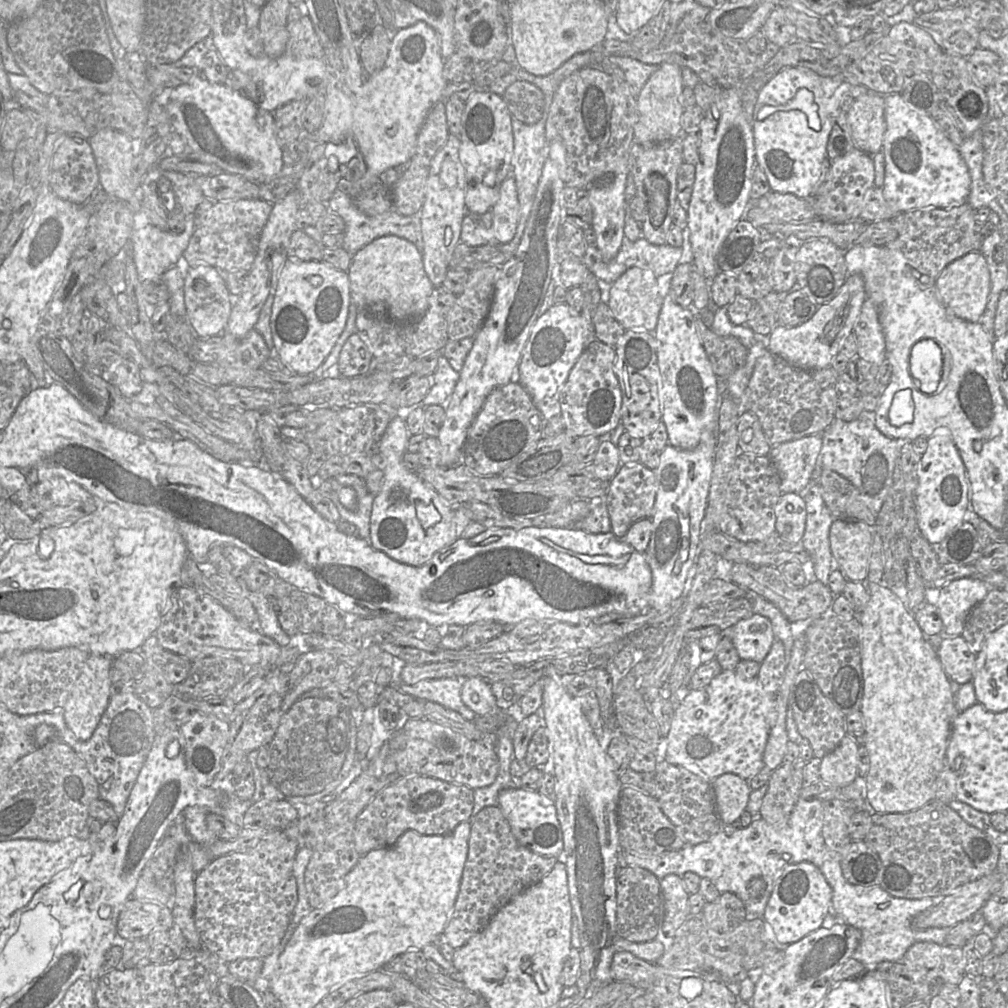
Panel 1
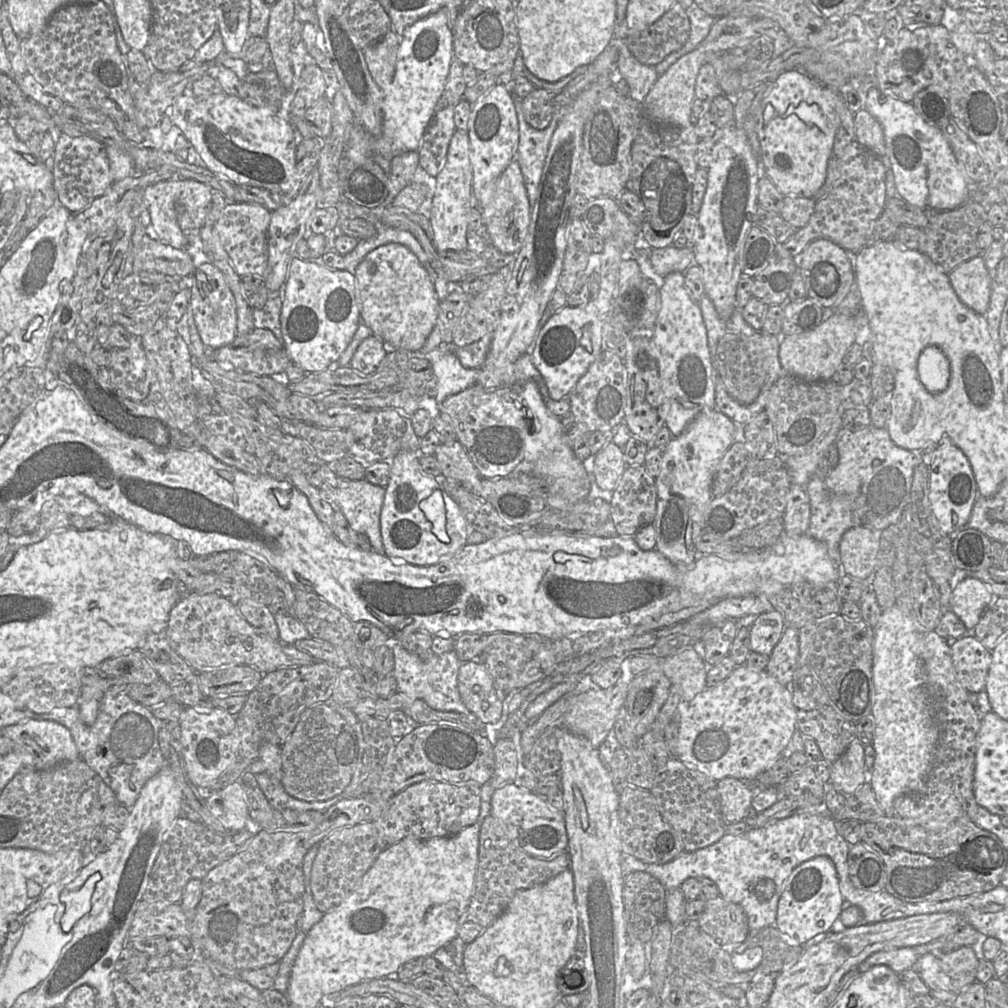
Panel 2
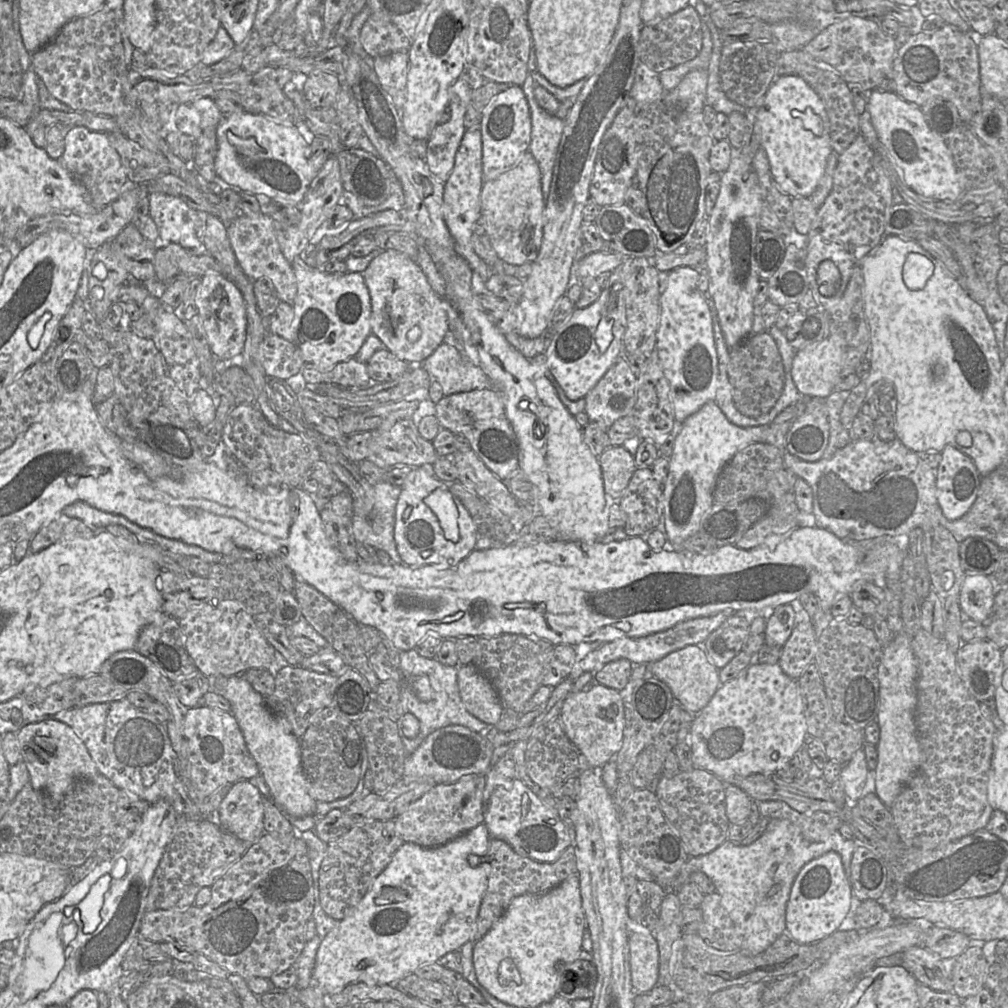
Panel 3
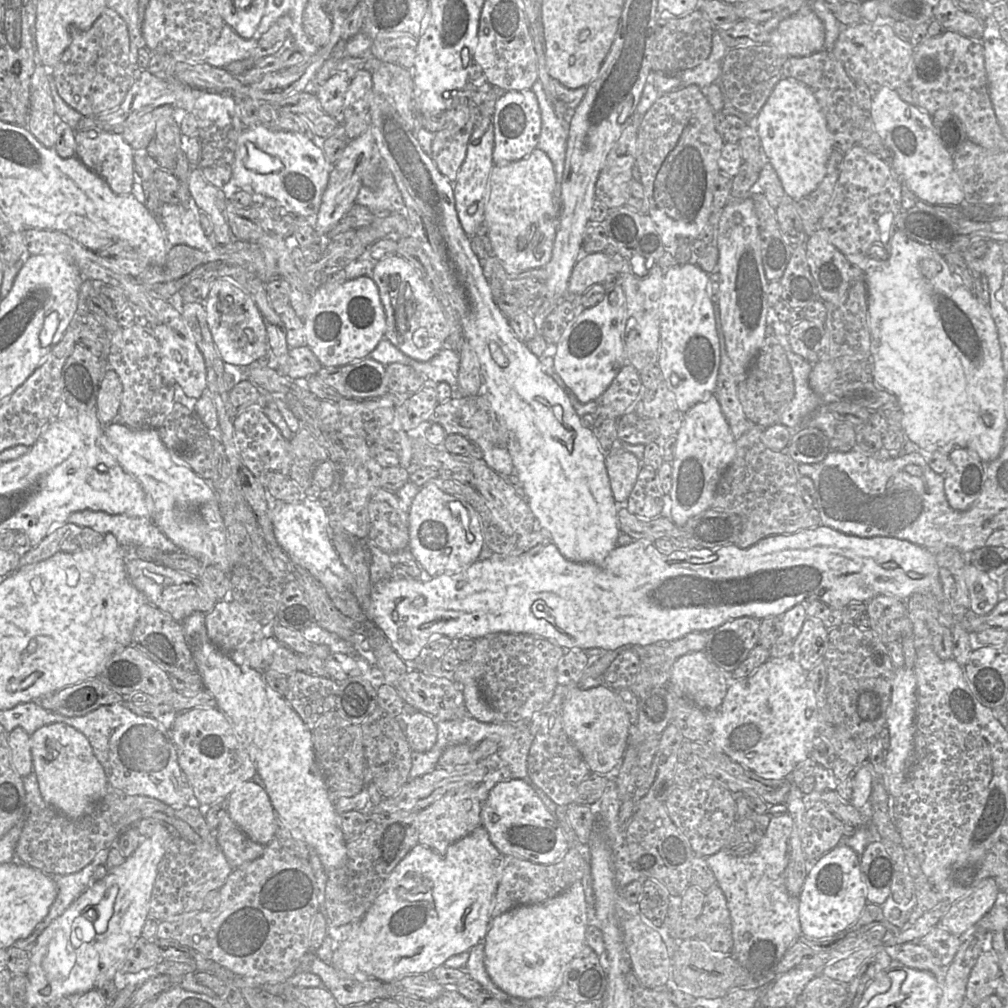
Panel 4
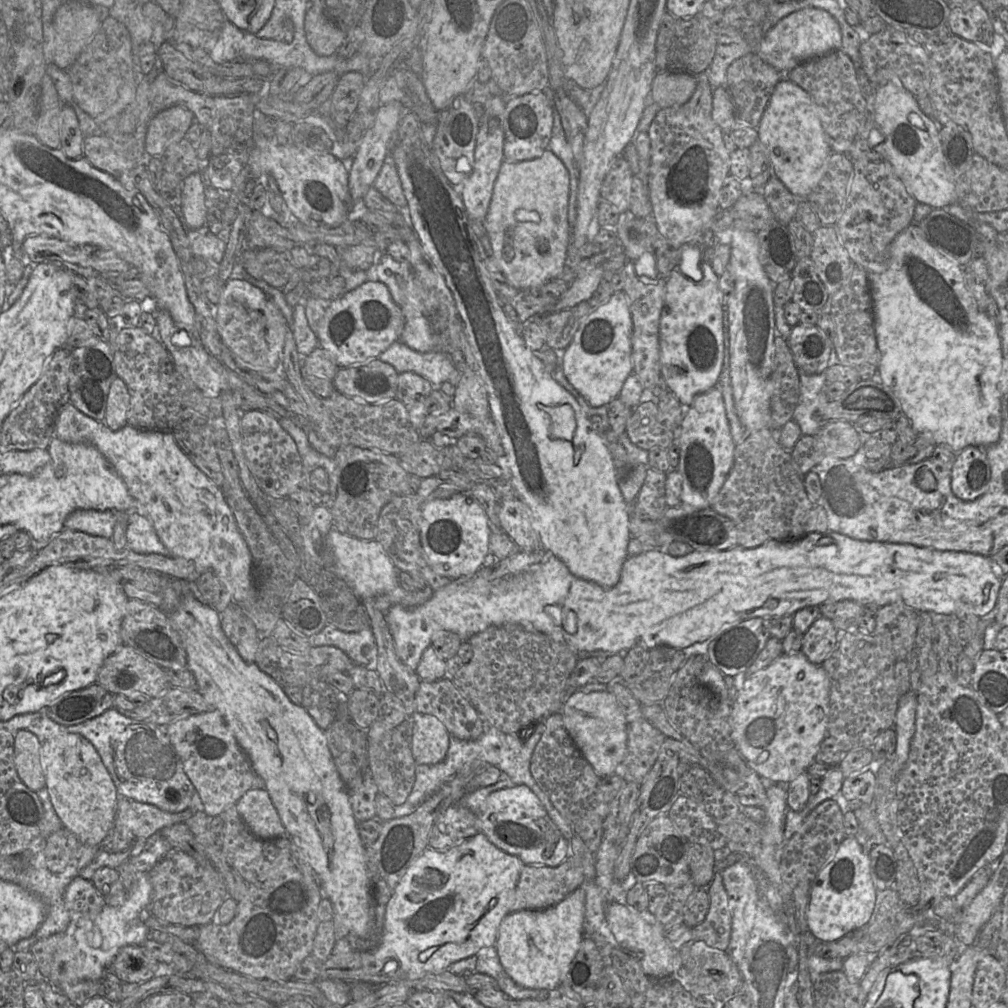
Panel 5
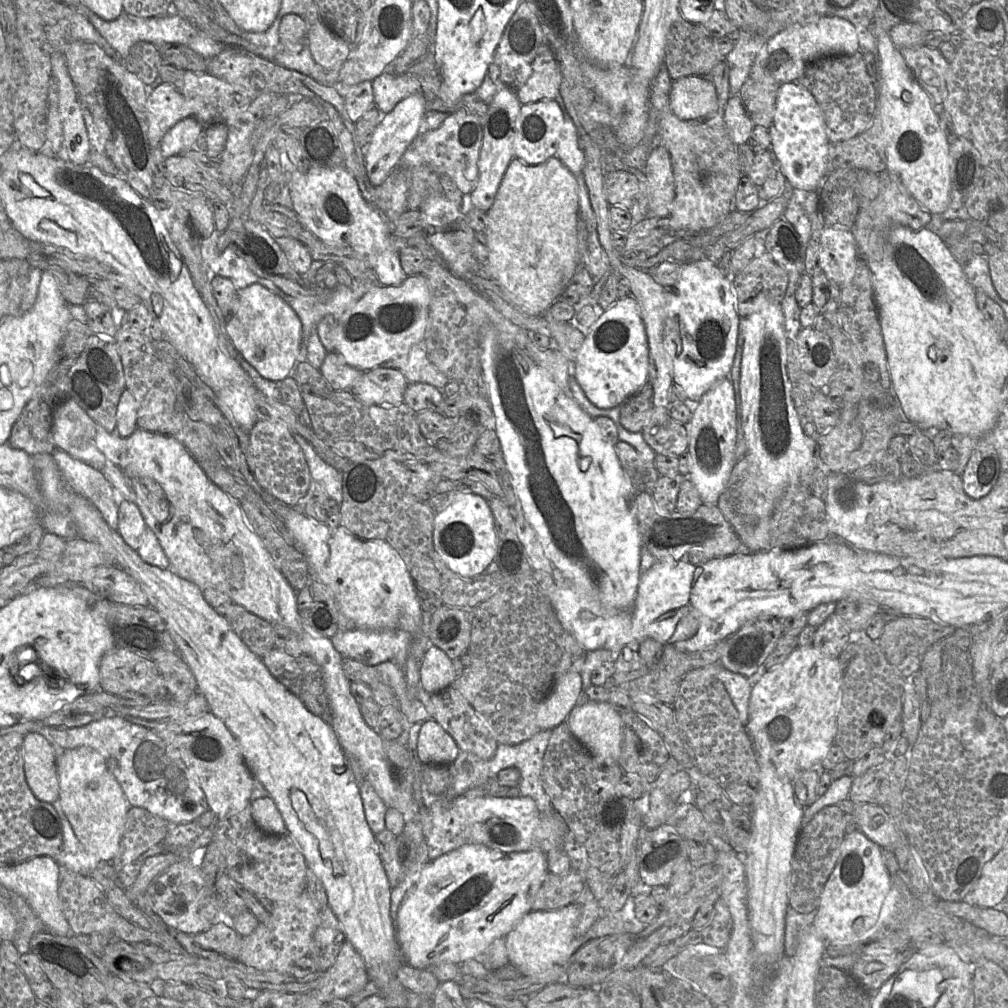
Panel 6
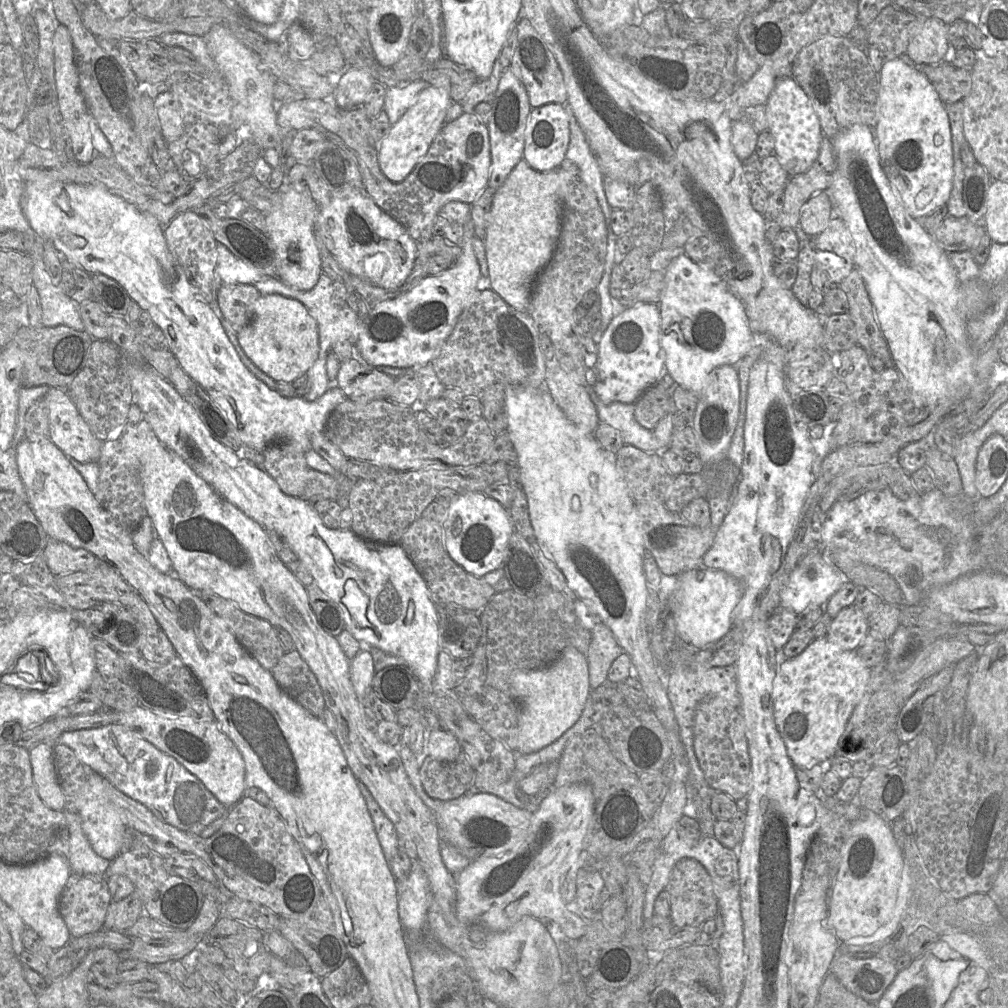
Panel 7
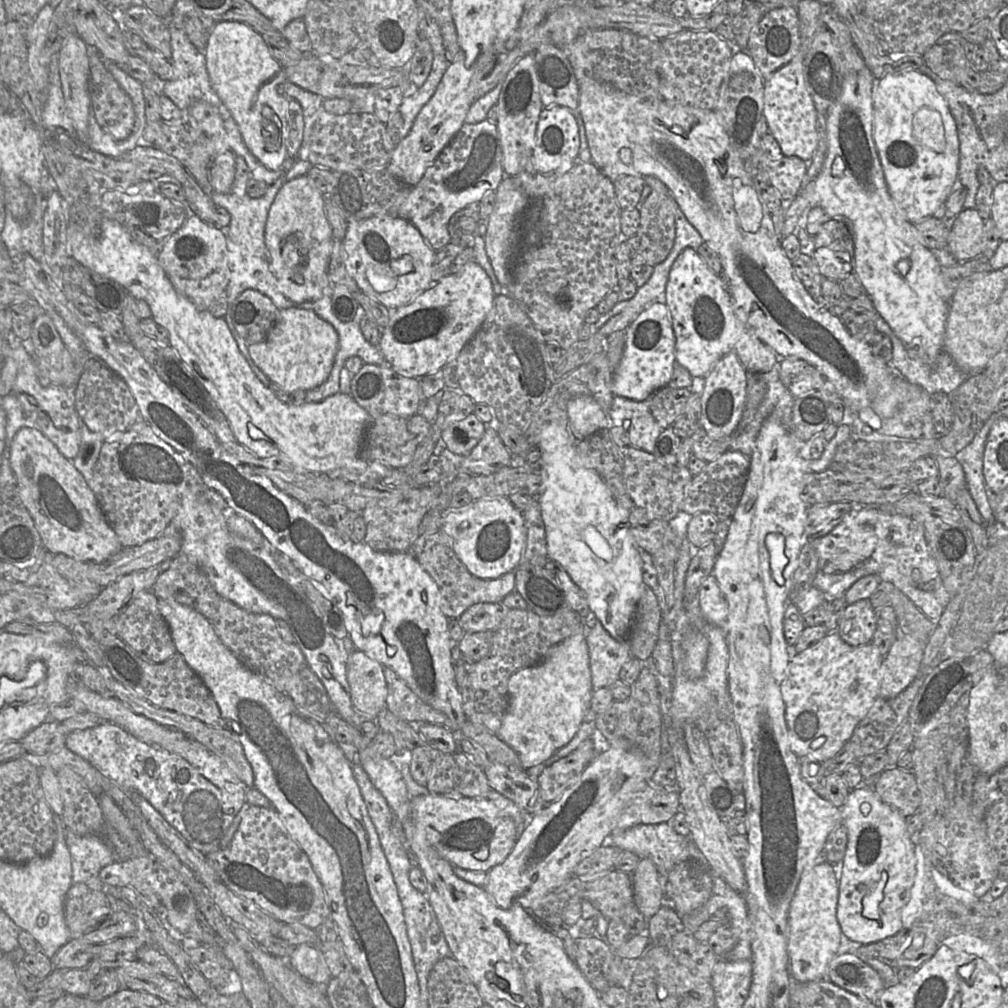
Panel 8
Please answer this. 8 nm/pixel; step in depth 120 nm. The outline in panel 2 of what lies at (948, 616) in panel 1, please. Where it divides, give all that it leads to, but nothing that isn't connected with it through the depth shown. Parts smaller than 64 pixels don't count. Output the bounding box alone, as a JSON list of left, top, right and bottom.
[949,576,995,632]

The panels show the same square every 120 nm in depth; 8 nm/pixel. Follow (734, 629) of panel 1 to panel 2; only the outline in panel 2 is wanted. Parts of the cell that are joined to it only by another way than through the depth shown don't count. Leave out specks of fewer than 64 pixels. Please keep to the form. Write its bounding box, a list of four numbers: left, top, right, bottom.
[750,610,786,656]

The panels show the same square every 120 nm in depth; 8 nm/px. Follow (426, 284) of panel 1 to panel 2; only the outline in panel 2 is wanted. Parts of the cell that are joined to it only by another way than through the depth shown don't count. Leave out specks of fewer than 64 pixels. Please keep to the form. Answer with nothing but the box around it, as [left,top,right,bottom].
[353,243,440,355]

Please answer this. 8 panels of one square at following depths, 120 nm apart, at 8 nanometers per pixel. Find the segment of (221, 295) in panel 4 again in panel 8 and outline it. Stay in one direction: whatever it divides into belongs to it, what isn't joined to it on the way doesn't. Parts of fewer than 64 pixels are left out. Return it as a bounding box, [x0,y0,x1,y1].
[248,307,339,392]

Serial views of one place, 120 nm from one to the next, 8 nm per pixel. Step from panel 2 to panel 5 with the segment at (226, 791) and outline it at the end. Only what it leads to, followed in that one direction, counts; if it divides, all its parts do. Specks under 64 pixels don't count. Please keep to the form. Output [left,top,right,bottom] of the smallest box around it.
[235,789,286,840]

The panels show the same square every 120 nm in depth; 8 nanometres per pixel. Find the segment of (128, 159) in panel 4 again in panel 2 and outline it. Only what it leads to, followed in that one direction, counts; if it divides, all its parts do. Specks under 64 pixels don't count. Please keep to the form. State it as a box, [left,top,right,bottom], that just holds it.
[52,133,114,214]

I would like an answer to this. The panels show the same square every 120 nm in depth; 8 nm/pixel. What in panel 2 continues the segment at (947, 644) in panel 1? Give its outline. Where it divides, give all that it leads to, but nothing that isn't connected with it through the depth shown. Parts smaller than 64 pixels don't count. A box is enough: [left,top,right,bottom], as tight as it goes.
[950,633,992,693]

